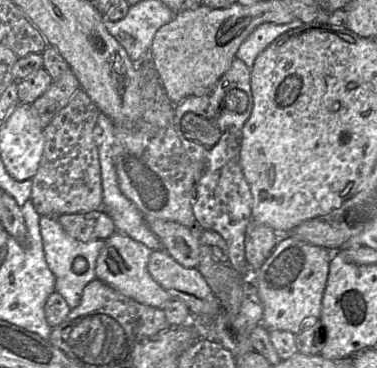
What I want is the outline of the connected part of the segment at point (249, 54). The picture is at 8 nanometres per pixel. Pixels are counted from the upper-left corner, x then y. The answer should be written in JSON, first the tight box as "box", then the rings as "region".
{"box":[236,19,305,70],"region":[[[294,19],[289,24],[263,23],[258,26],[241,44],[236,58],[243,61],[252,70],[256,59],[282,34],[303,27],[305,23]]]}

